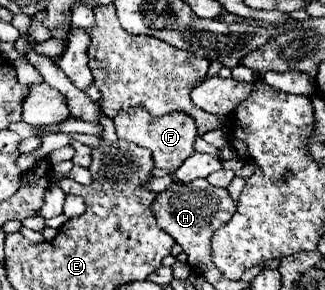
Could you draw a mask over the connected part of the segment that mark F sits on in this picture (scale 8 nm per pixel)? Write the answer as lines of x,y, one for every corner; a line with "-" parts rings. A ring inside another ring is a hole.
128,109
126,113
116,115
114,127
116,127
118,139
124,139
124,141
133,142
140,147
150,149
154,167
170,169
170,171
178,169
182,165
182,161
194,153
194,137
198,135
196,125
192,123
192,117
188,117
184,113
154,117
154,115
146,113
144,109
-
130,115
144,115
144,117
138,119
138,117
130,117

